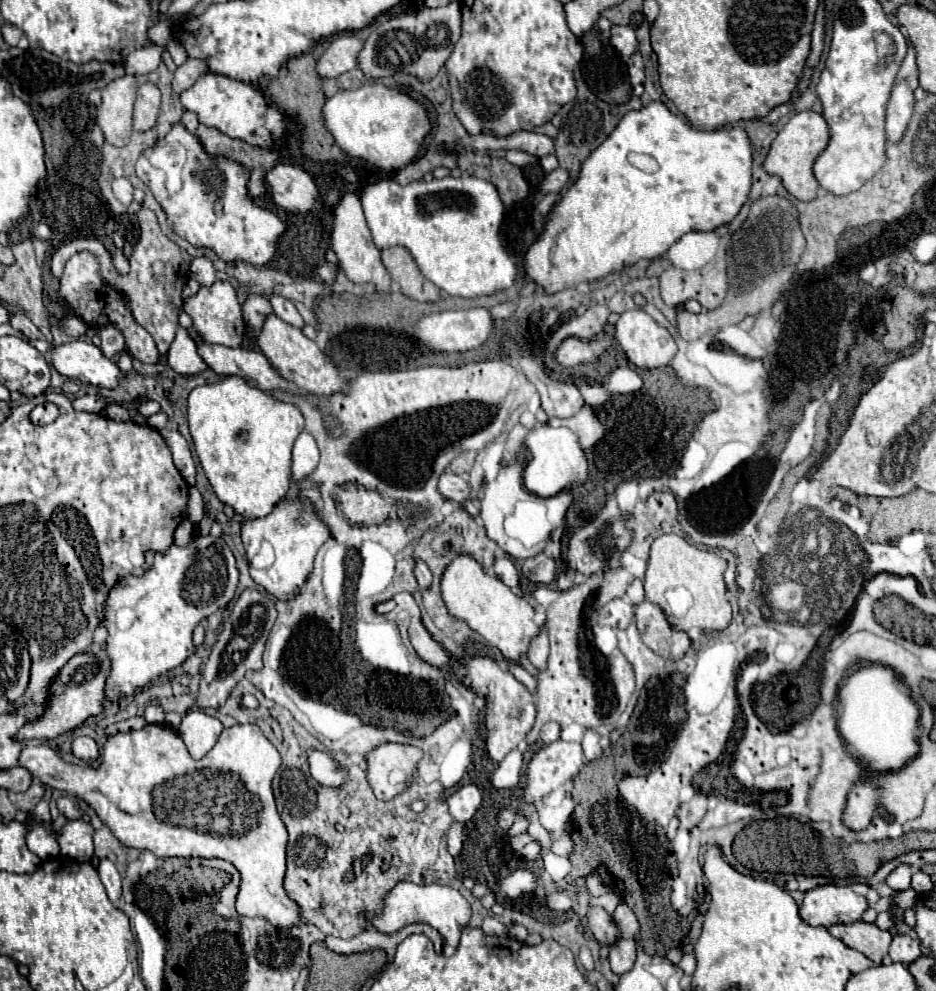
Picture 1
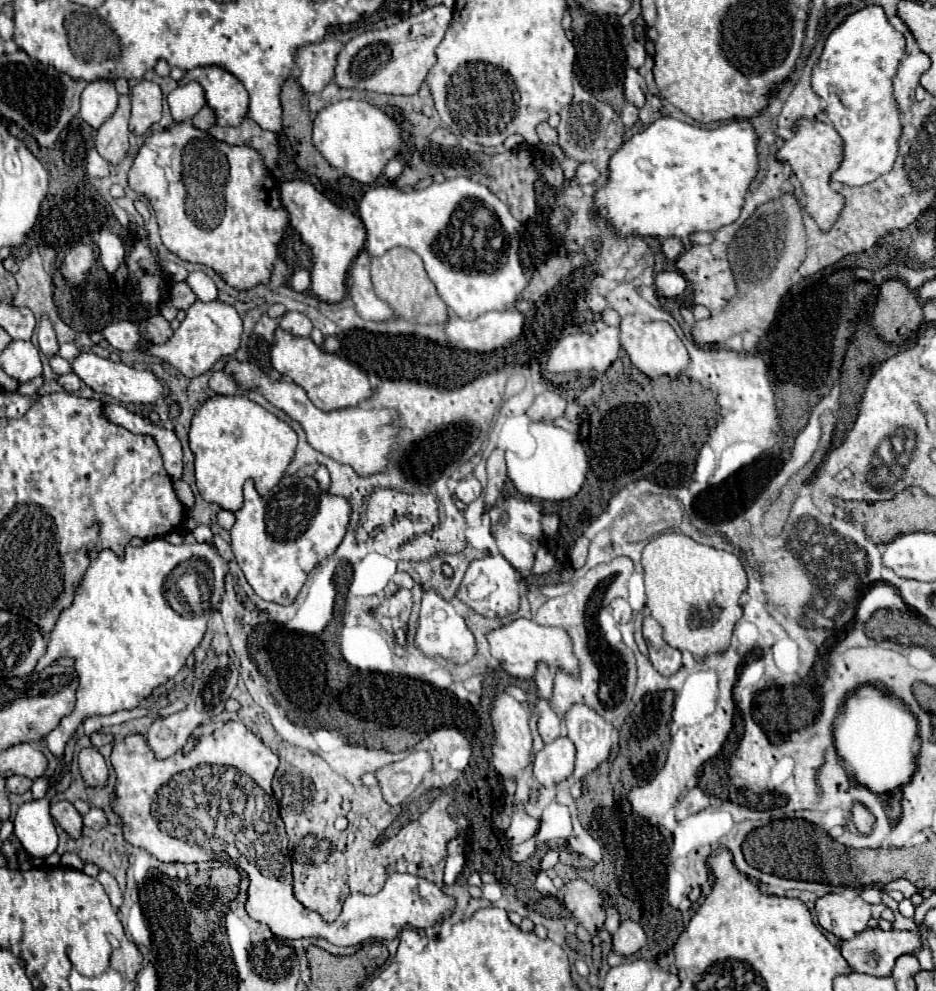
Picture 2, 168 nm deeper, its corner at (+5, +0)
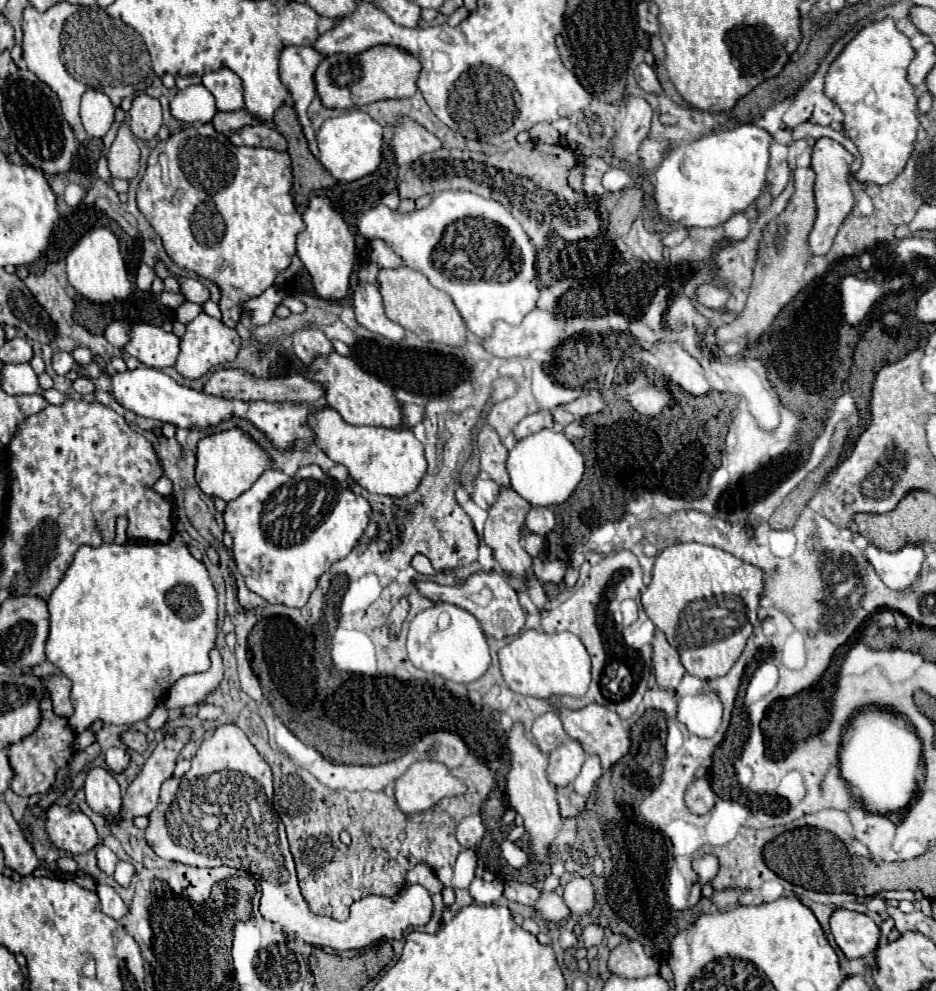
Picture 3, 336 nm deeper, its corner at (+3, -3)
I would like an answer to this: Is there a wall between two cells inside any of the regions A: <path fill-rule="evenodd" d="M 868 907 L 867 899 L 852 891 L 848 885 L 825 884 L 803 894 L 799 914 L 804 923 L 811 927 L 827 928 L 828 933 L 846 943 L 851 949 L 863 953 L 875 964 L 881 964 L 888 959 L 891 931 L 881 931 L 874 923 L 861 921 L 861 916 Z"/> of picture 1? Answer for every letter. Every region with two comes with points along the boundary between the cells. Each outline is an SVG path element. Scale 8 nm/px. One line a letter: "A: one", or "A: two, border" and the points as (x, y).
A: two, border (860, 920), (847, 923), (837, 922), (827, 928)

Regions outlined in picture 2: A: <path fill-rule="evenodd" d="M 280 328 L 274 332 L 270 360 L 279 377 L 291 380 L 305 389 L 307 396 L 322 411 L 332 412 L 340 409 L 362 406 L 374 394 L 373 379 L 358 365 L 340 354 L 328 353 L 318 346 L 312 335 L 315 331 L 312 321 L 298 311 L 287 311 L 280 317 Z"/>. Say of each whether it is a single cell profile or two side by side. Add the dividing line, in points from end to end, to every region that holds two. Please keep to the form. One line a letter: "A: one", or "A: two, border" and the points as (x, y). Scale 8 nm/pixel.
A: two, border (280, 328), (293, 336), (311, 337)

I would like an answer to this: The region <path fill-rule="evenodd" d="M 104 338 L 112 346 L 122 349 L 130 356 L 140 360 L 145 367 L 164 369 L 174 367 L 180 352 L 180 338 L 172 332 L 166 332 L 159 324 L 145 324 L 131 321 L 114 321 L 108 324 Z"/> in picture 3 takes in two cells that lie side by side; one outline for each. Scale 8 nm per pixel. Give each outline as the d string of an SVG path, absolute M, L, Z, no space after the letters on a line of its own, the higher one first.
M114 321L108 324L104 331L104 338L108 340L112 346L119 349L125 347L129 341L129 331L131 330L133 322L131 321Z
M133 322L129 331L129 341L122 348L130 356L140 360L145 367L164 369L174 367L180 352L180 338L172 332L166 332L159 324Z

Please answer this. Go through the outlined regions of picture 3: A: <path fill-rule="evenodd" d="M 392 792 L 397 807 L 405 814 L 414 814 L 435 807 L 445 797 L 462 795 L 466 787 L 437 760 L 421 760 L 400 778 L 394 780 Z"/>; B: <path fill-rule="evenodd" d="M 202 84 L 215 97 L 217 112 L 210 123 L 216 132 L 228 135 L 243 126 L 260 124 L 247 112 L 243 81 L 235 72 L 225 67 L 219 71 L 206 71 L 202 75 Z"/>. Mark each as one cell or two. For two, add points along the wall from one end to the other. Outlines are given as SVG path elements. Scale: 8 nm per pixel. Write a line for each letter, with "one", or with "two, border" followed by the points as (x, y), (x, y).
A: one
B: two, border (245, 109), (231, 111), (217, 111)

